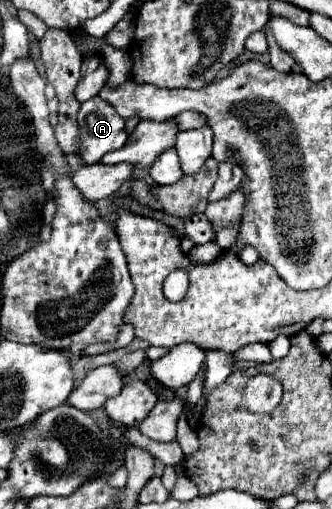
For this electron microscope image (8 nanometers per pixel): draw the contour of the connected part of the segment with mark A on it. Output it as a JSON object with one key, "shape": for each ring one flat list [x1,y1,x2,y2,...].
{"shape":[[92,97,82,103,78,113,78,133,82,135,80,161,94,165,108,151,124,147,128,133,124,119,100,97]]}

